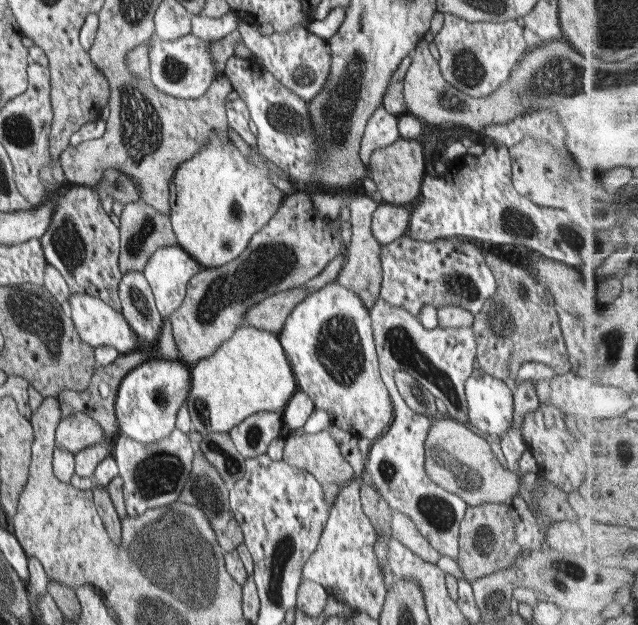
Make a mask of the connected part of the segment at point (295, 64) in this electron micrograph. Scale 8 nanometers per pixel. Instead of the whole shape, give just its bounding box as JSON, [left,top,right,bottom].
[237,19,332,101]

